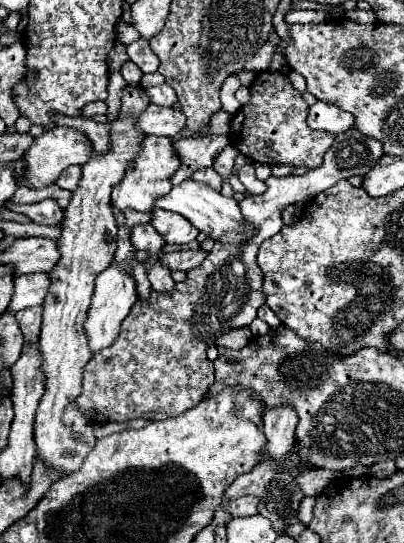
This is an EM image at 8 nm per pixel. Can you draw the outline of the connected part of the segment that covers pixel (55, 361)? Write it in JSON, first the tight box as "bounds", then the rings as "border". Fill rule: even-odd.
{"bounds":[34,87,150,475],"border":[[[126,87],[122,95],[122,111],[118,119],[112,123],[112,151],[106,155],[92,155],[88,163],[82,165],[82,179],[78,189],[72,193],[72,201],[64,213],[64,229],[58,239],[60,247],[60,261],[50,271],[50,291],[44,301],[44,317],[42,317],[42,329],[40,329],[40,347],[42,347],[42,369],[46,375],[44,381],[44,395],[40,399],[38,411],[36,411],[36,423],[34,423],[34,441],[38,447],[38,459],[46,461],[50,467],[62,471],[68,475],[68,471],[74,471],[82,465],[84,457],[94,449],[96,437],[94,437],[94,425],[86,423],[86,417],[74,407],[74,399],[80,393],[82,387],[82,369],[90,361],[90,351],[86,351],[86,335],[82,335],[82,319],[86,317],[86,307],[90,307],[90,295],[94,293],[94,279],[98,273],[102,273],[114,259],[116,253],[116,221],[110,207],[110,191],[116,183],[120,183],[124,169],[128,161],[134,157],[134,151],[138,151],[138,143],[142,143],[144,135],[138,135],[134,131],[134,115],[138,111],[144,111],[144,107],[150,101],[146,99],[146,93],[142,87]]]}

